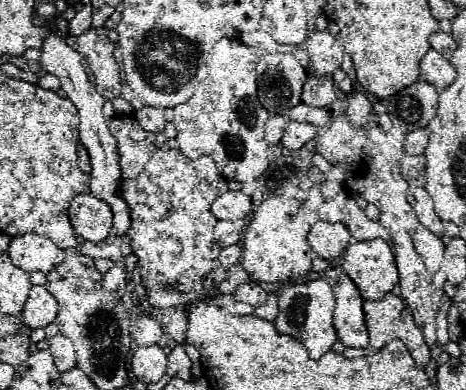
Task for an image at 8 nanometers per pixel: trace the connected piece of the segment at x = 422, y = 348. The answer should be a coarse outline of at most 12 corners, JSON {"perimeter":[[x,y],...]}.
{"perimeter":[[400,297],[364,301],[372,351],[392,339],[406,345],[416,365],[431,349]]}

